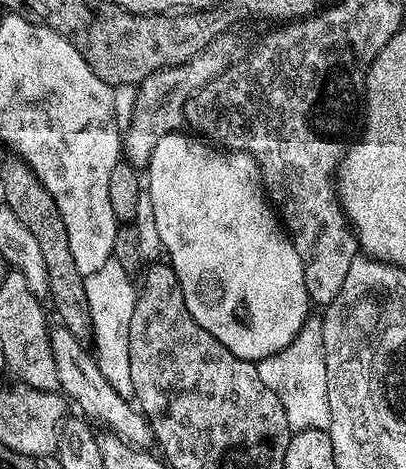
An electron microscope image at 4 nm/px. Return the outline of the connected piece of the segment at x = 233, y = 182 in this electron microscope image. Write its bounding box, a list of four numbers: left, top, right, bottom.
[146,130,310,362]

